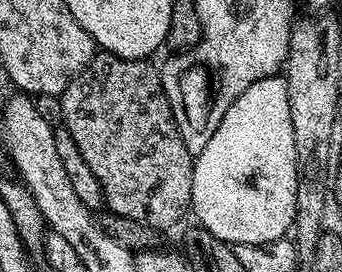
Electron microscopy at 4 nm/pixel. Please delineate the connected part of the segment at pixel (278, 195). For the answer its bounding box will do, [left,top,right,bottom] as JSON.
[190,75,297,245]

